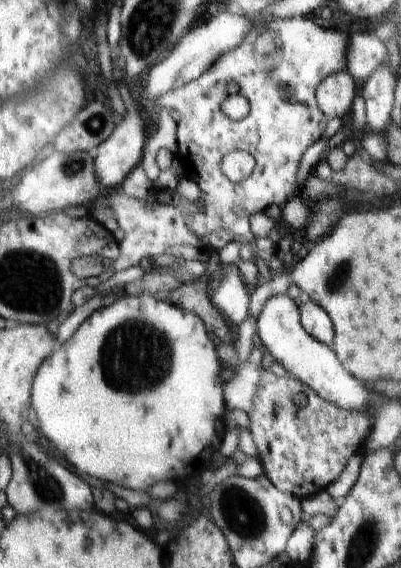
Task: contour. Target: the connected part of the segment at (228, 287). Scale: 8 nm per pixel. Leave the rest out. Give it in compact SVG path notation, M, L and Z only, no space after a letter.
M238 265L223 266L226 267L226 274L224 278L218 278L218 282L212 286L211 300L235 330L249 316L250 293L240 276Z

